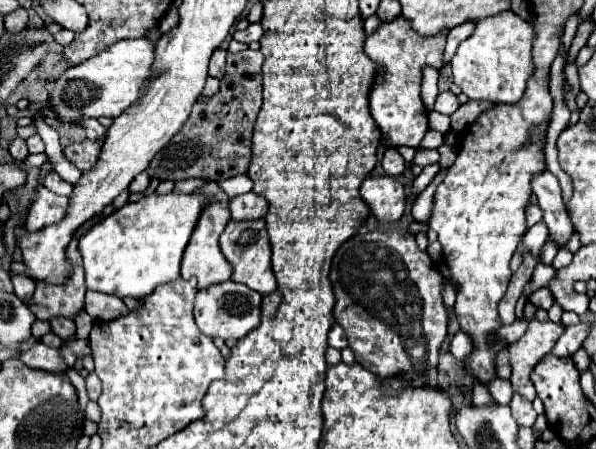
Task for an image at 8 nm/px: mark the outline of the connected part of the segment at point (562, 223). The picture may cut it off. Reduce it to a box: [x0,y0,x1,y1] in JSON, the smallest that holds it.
[531,171,573,245]

